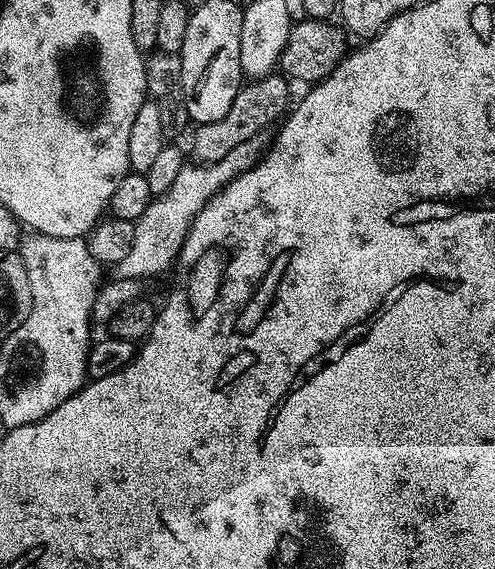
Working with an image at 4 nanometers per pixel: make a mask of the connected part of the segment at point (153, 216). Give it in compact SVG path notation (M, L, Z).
M249 142L238 146L230 150L226 158L216 160L213 164L185 163L178 178L174 178L170 190L166 190L166 194L155 197L152 204L146 206L146 210L134 221L136 226L134 246L130 246L130 254L126 254L126 258L122 258L122 262L114 266L115 279L140 280L142 276L140 272L164 272L171 264L173 267L186 242L194 218L204 209L211 196L216 195L241 172L254 167L262 152L262 148L258 145L259 143Z

